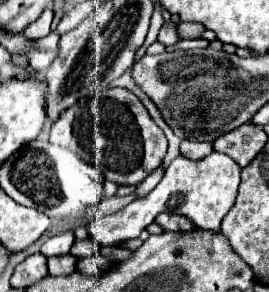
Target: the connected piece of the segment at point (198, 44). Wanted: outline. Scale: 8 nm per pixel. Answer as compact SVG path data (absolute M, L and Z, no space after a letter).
M196 39L196 40L185 40L180 41L173 46L167 47L167 51L173 51L173 49L185 49L185 50L195 50L195 49L203 49L208 47L210 44L209 41L205 39Z

